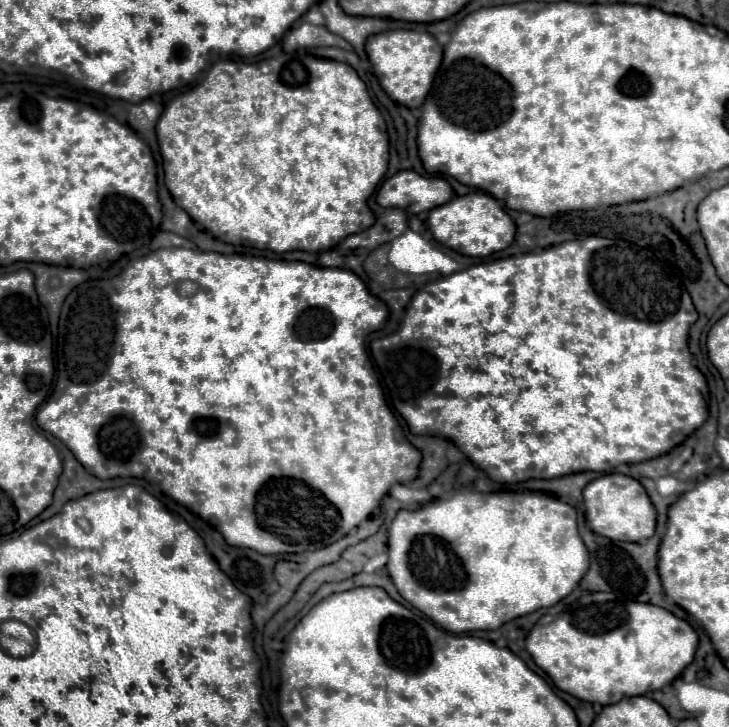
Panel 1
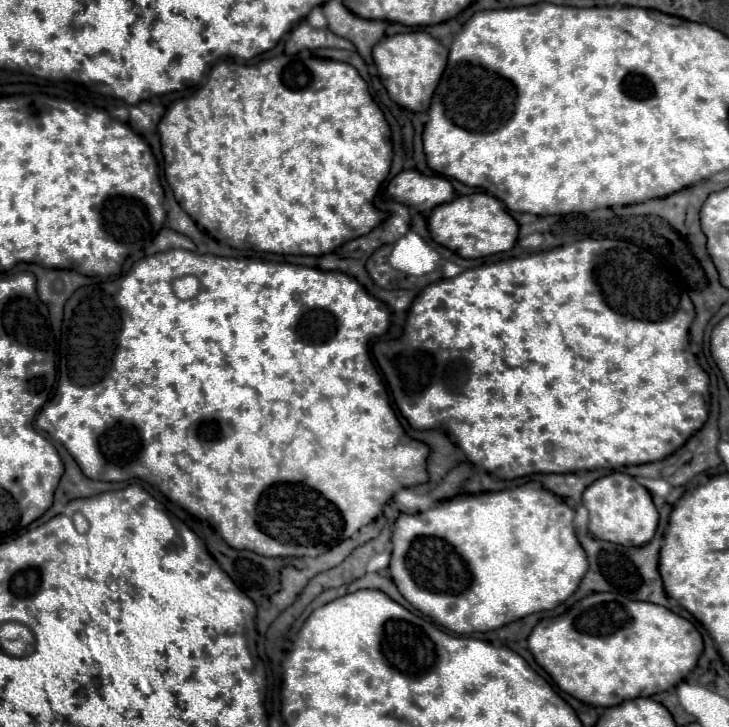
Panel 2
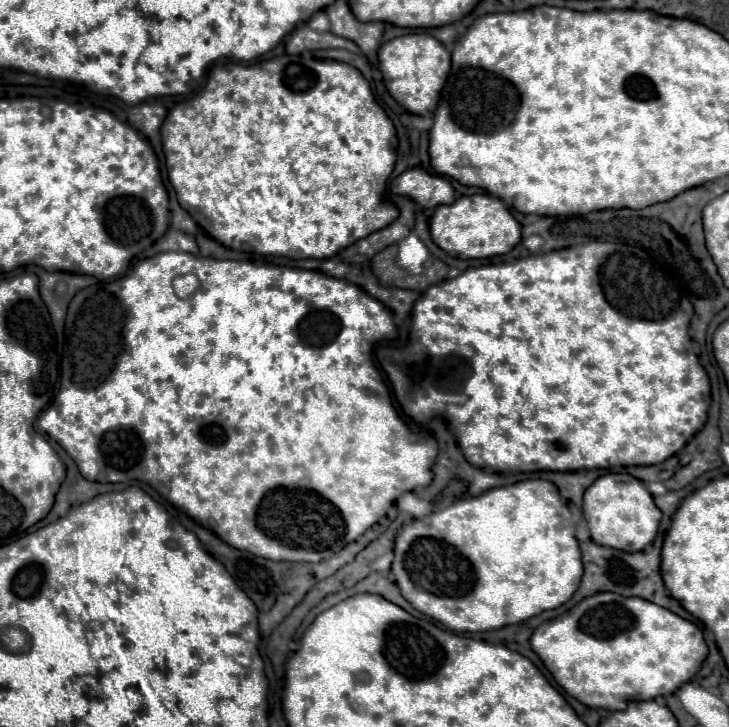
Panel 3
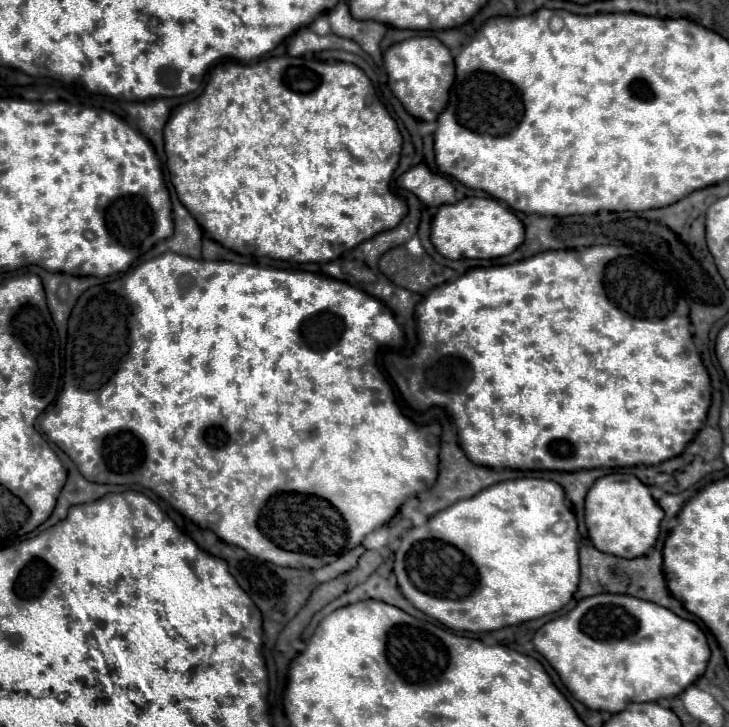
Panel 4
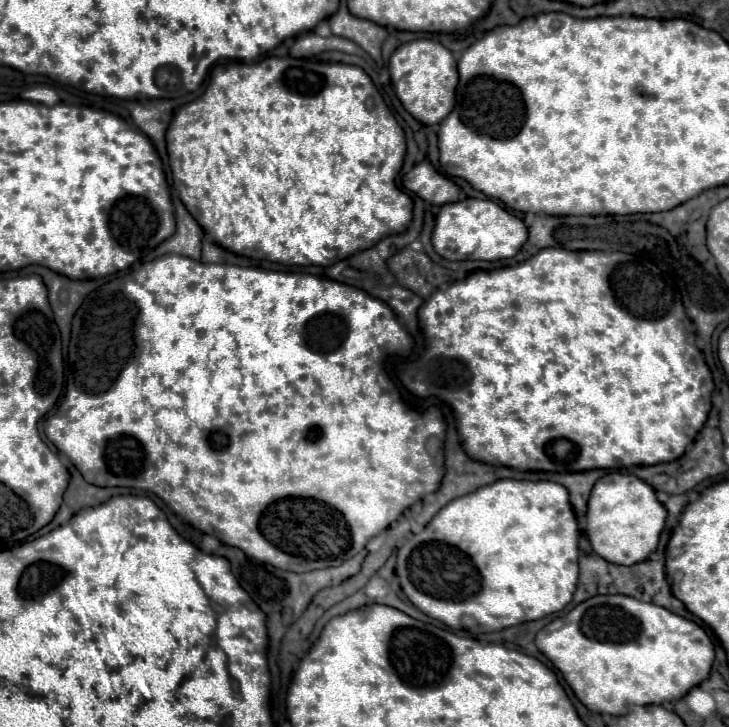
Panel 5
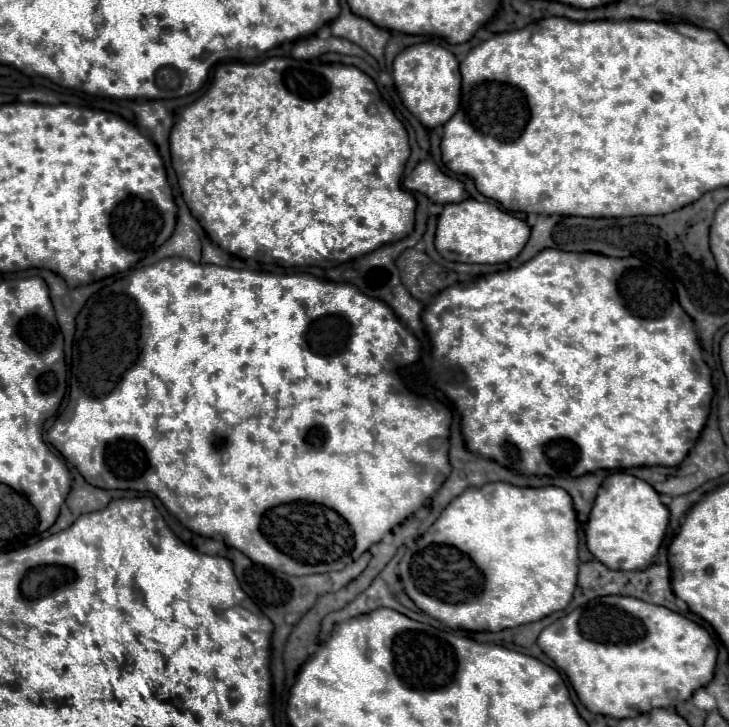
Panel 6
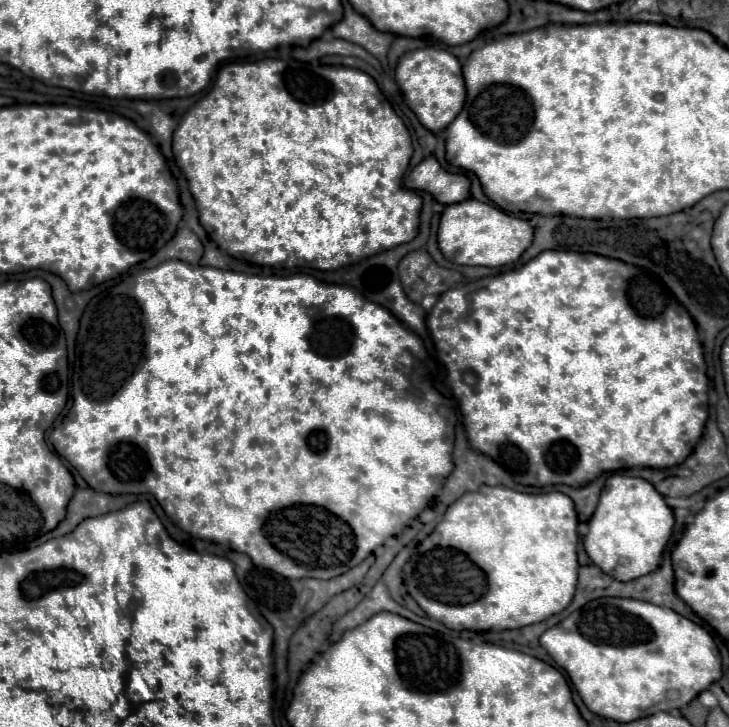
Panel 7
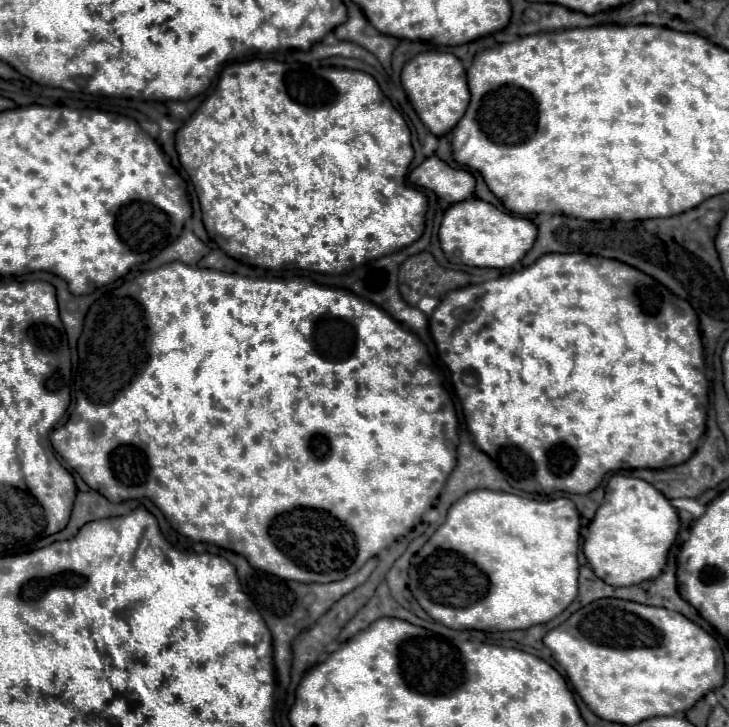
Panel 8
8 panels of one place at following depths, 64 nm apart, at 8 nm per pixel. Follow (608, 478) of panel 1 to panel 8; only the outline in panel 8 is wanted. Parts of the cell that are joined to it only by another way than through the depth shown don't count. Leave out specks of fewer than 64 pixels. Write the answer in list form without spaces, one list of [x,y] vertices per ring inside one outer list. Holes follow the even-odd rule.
[[[614,474],[606,484],[604,504],[588,526],[584,554],[596,576],[604,582],[612,586],[640,584],[660,576],[678,528],[678,512],[664,494],[640,478]]]

